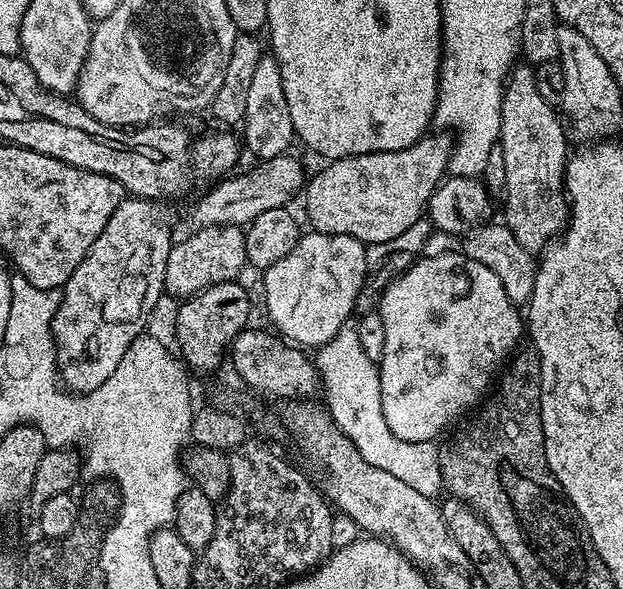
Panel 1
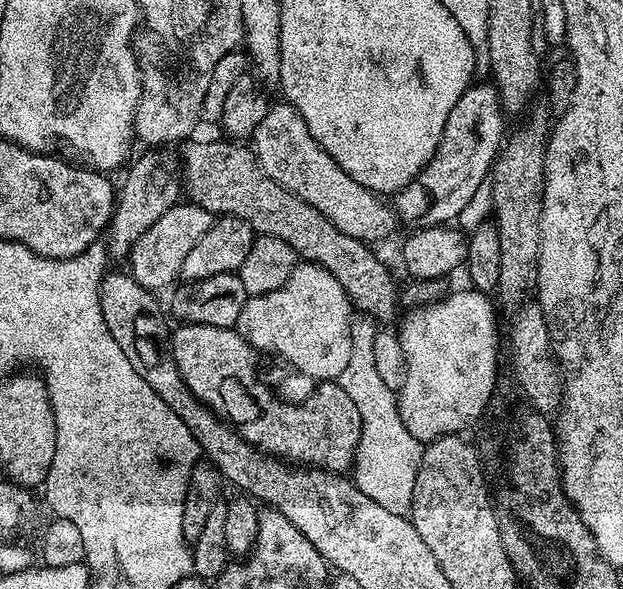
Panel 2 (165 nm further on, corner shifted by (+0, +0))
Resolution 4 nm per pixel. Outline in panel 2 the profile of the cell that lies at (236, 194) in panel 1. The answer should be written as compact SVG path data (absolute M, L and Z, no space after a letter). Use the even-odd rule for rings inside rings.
M175 204L173 208L166 210L166 214L162 214L162 218L158 218L158 222L154 222L154 226L150 226L150 230L146 230L146 234L142 234L142 238L138 238L130 253L130 274L143 288L149 290L164 288L172 283L175 285L182 270L182 262L186 262L186 254L194 250L198 238L202 238L202 234L210 230L213 222L213 213L206 211L200 204Z

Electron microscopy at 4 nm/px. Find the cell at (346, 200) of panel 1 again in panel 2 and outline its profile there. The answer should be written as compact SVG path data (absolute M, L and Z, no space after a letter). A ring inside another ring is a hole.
M476 82L465 90L462 98L458 98L458 106L450 110L450 118L446 118L446 130L442 130L440 145L433 154L432 161L415 180L410 181L403 190L395 193L394 211L397 217L404 221L420 220L424 216L423 223L428 226L448 226L456 222L462 210L465 209L466 202L473 197L482 181L490 176L492 165L496 163L496 157L499 156L506 140L504 119L506 119L506 113L500 104L500 96L491 83Z

